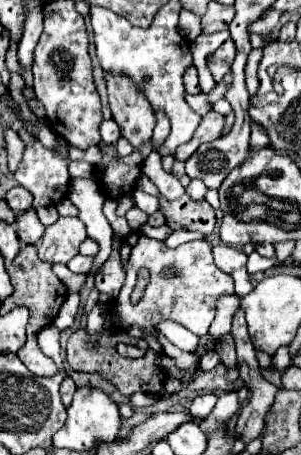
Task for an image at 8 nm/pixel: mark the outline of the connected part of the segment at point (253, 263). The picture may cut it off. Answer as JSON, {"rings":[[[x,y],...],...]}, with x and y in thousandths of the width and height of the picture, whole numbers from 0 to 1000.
{"rings":[[[841,552],[841,556],[827,560],[821,591],[827,591],[827,600],[834,600],[834,604],[847,604],[847,600],[860,600],[860,596],[887,596],[887,591],[914,587],[920,578],[927,578],[920,569],[880,569],[880,565],[867,565],[854,552]]]}

